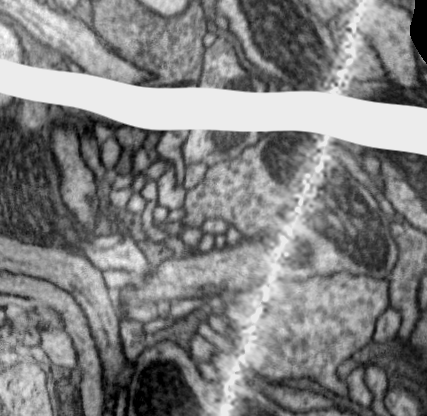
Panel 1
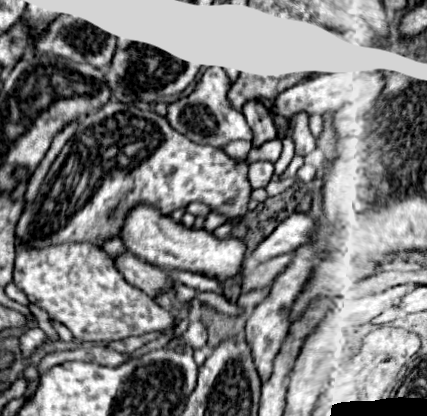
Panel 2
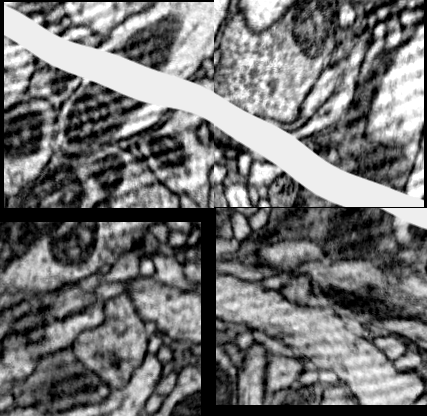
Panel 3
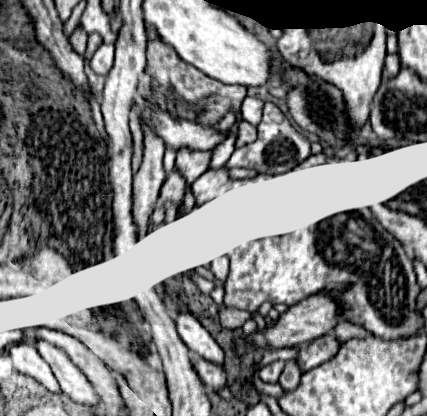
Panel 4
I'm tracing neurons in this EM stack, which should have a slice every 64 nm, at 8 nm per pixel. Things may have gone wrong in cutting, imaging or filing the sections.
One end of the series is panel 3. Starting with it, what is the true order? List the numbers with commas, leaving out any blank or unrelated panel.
3, 1, 2, 4

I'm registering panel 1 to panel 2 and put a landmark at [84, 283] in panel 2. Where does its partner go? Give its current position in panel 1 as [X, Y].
[318, 314]

